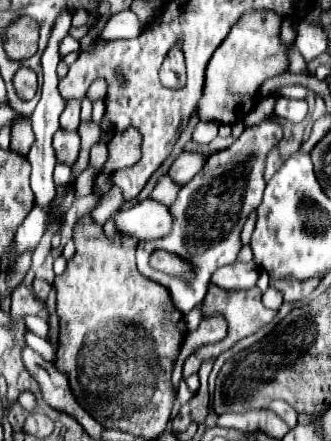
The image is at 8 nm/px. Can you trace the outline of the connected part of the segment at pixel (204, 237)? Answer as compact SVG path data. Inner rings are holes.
M265 119L259 127L245 129L241 137L229 149L213 153L205 161L197 177L185 183L175 203L169 205L171 215L175 215L171 235L165 235L163 239L155 239L151 243L137 245L137 271L145 275L147 279L165 285L173 297L175 307L181 313L189 313L199 301L203 301L209 279L215 269L229 265L237 259L237 253L241 251L239 233L249 213L255 207L259 207L261 197L263 197L263 189L265 189L263 159L277 145L281 135L283 135L283 129L275 125L273 121ZM155 249L165 249L187 259L193 265L193 279L183 281L177 275L165 275L165 273L151 269L149 255Z

